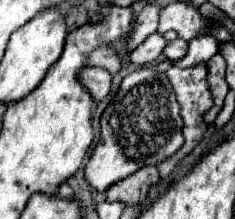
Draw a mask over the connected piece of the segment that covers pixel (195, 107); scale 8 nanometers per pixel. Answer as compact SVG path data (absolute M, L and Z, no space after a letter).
M196 65L196 67L192 67L192 69L168 69L166 71L166 77L168 77L168 81L172 83L172 87L174 87L174 93L176 93L176 101L178 101L178 105L180 105L180 115L182 115L182 119L184 119L184 145L172 155L172 157L168 157L166 161L162 161L162 163L158 163L156 167L158 167L158 173L160 173L160 177L162 179L166 179L170 173L172 173L172 169L196 147L196 143L202 139L202 135L206 133L206 123L204 123L204 113L214 105L214 101L212 101L212 93L210 93L210 89L208 89L208 83L206 83L206 65Z

